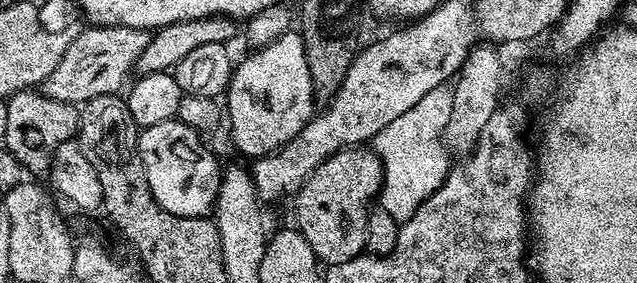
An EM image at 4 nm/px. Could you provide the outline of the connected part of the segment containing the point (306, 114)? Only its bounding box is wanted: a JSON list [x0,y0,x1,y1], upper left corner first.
[224,33,315,160]

